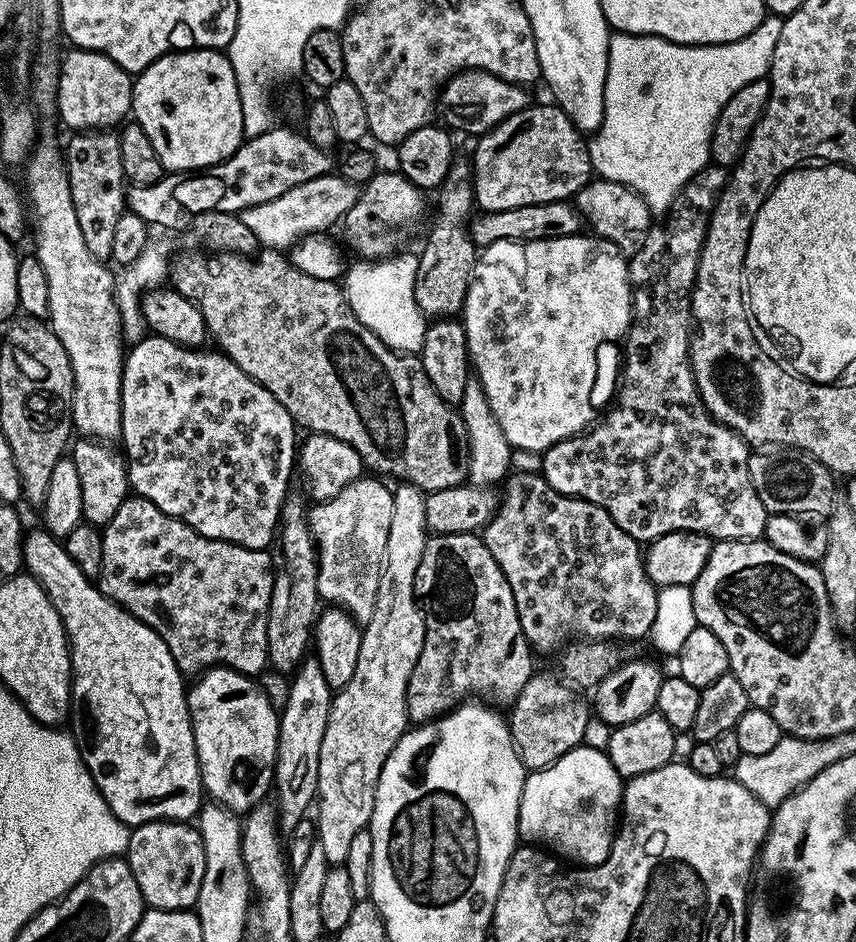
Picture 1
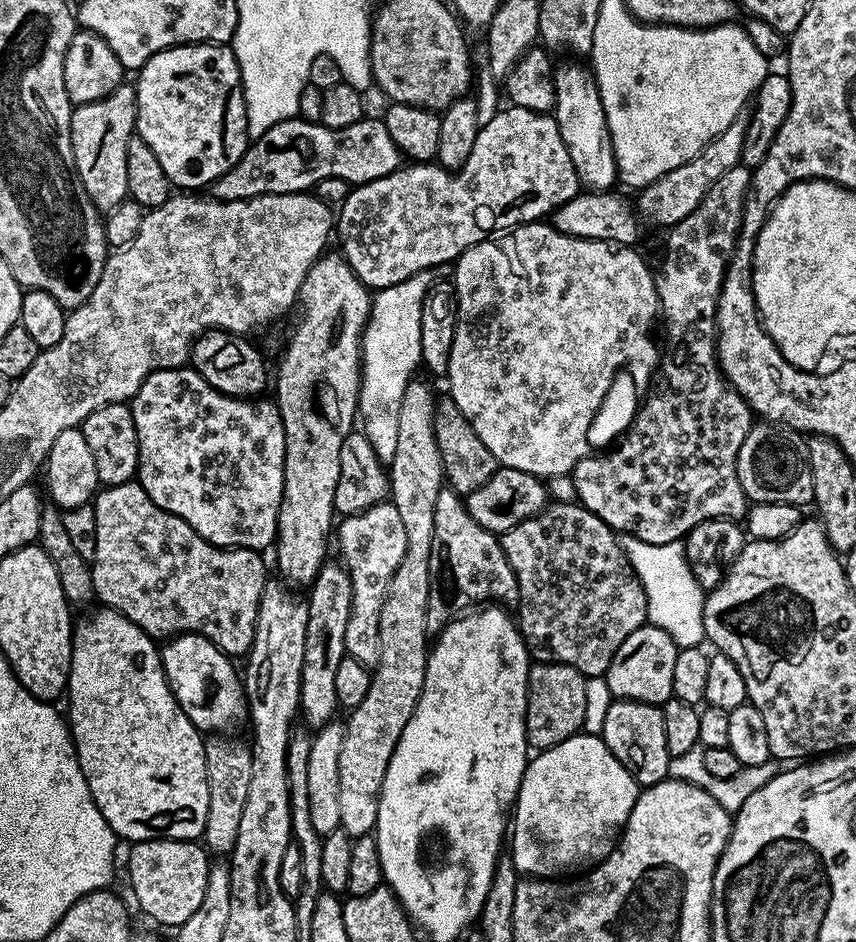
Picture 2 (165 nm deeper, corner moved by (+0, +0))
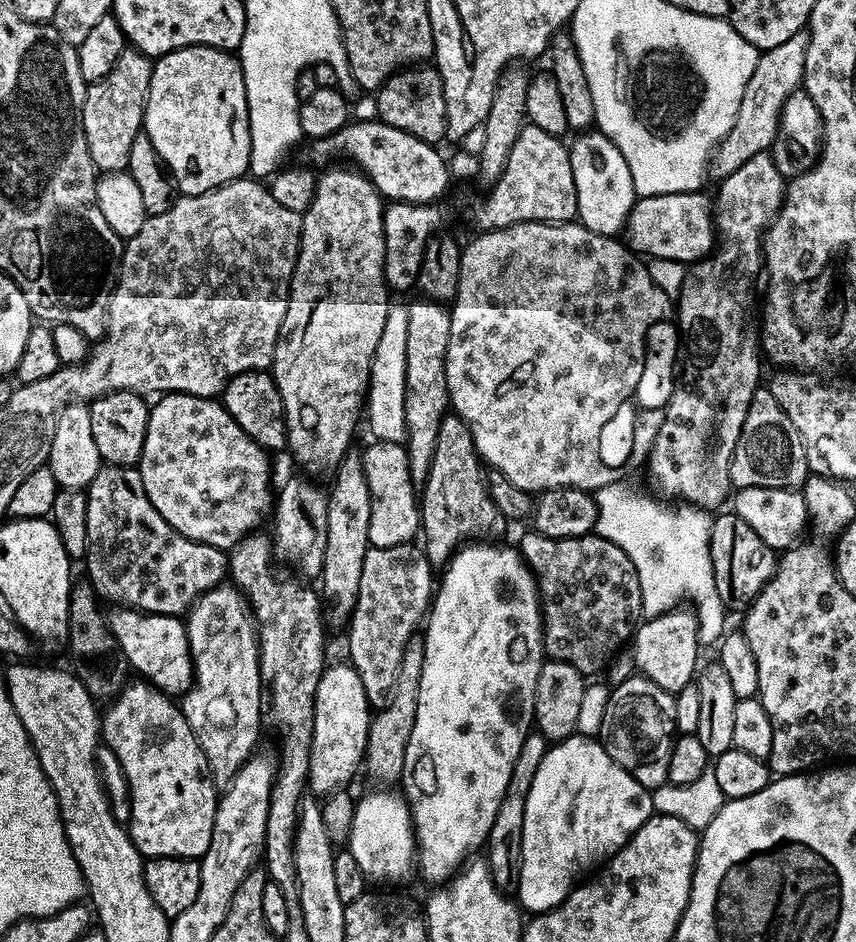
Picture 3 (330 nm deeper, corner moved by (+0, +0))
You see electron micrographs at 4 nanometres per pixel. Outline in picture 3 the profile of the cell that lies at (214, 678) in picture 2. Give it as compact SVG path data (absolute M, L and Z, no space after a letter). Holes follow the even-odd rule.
M117 607L108 616L114 638L137 677L173 698L183 697L194 683L192 651L185 621L179 616L159 616L153 612L137 612L134 608Z

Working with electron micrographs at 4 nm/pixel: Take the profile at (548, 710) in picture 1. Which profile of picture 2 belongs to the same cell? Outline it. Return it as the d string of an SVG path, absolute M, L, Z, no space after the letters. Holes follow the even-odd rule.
M533 663L528 669L528 701L526 702L526 718L524 729L528 739L528 747L532 750L543 750L558 746L558 742L566 742L572 736L577 735L584 727L586 718L586 686L585 676L574 666L565 664L541 664Z

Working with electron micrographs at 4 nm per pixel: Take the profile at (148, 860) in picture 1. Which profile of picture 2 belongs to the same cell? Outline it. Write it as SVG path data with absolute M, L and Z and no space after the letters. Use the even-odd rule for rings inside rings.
M137 840L129 848L128 880L137 906L160 924L184 924L206 898L209 849L195 840Z

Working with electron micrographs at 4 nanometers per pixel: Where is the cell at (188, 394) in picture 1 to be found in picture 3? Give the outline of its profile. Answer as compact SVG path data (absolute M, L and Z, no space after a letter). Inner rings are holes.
M165 392L157 400L160 401L157 404L153 403L148 410L146 438L144 439L142 454L140 455L138 465L140 477L142 478L142 486L146 486L146 494L154 506L154 510L158 510L158 514L162 514L162 518L166 518L168 525L174 530L178 530L178 534L182 534L186 538L196 540L199 544L209 544L215 548L225 550L235 548L240 540L253 535L259 529L256 527L264 519L267 521L270 513L273 511L274 488L272 490L272 468L268 465L269 453L250 434L246 434L241 426L238 426L238 422L230 416L219 399L209 398L207 396L195 396L194 394L186 394L185 392Z

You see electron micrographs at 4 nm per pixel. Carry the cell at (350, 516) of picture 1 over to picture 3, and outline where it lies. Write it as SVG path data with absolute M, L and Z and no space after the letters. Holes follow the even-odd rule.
M415 543L369 547L362 562L358 598L346 625L347 659L358 678L362 678L362 690L366 690L366 698L373 709L379 710L388 705L396 688L402 654L430 611L434 599L432 575L434 569L431 562L426 558L423 547Z

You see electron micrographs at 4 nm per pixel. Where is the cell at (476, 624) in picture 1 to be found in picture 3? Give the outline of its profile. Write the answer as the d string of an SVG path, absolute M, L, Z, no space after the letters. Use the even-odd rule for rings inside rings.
M455 414L444 416L438 426L434 458L418 499L422 547L436 570L443 569L465 542L488 542L510 528L509 520L494 506L488 493L486 468L476 452L470 426Z

